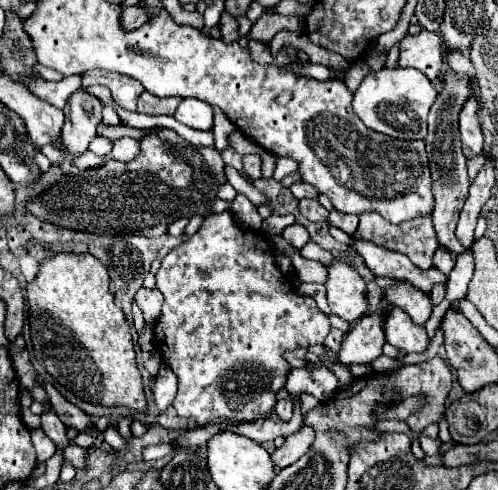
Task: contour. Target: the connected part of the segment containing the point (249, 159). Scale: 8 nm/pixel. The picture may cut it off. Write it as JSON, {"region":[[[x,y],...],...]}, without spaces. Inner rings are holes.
{"region":[[[244,155],[244,169],[250,179],[260,179],[260,165],[262,159],[258,155]]]}

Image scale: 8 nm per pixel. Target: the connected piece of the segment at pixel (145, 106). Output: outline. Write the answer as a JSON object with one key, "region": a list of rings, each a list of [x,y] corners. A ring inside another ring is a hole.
{"region":[[[144,91],[138,99],[138,113],[158,115],[158,113],[174,113],[180,103],[180,97],[156,97]]]}

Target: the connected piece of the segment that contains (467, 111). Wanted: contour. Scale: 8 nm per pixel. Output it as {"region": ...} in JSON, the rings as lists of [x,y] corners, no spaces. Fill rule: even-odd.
{"region":[[[470,97],[462,111],[460,111],[460,137],[462,137],[462,151],[468,159],[476,157],[482,153],[482,131],[480,131],[480,125],[476,121],[476,109],[478,109],[478,103],[474,97]]]}

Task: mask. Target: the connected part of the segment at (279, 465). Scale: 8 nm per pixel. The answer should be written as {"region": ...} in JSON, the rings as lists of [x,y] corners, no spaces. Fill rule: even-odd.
{"region":[[[304,425],[300,431],[288,436],[284,444],[271,455],[276,471],[296,462],[308,451],[312,441],[314,441],[314,429],[310,425]]]}

